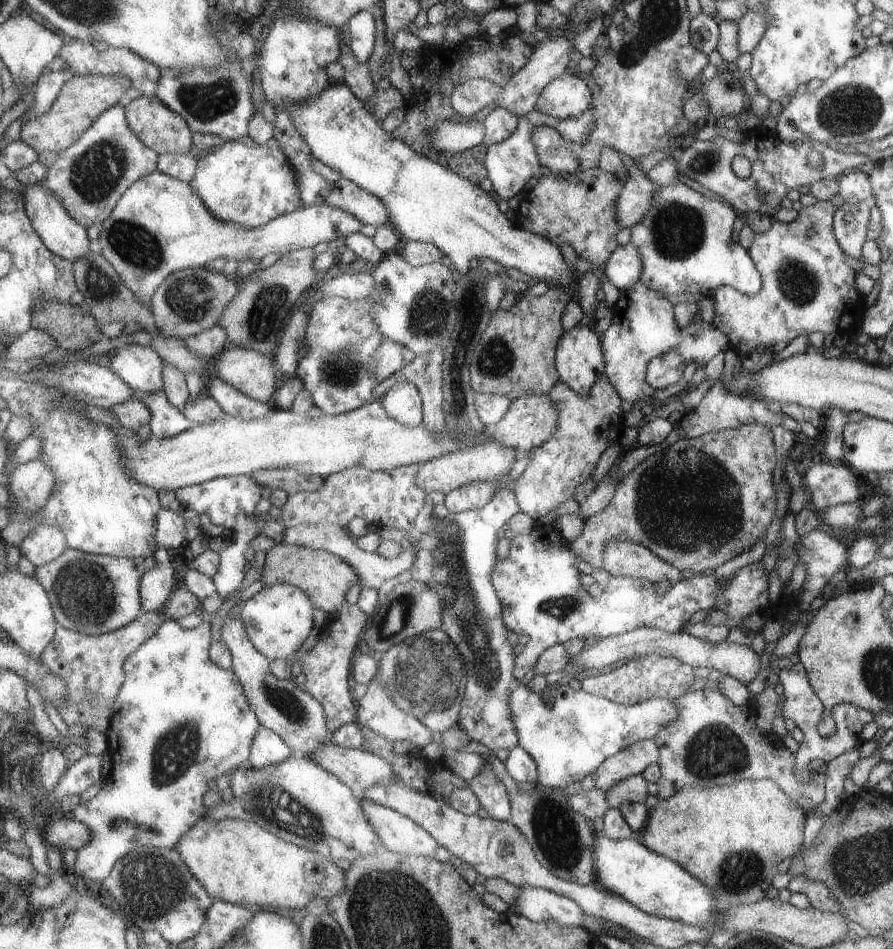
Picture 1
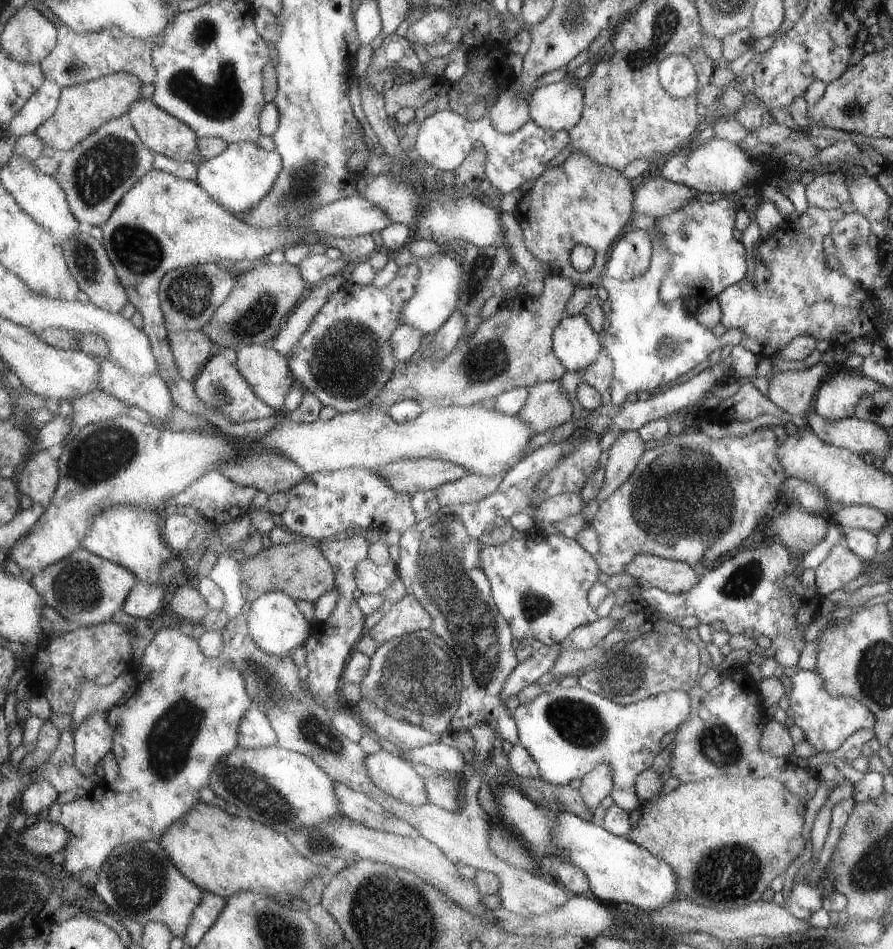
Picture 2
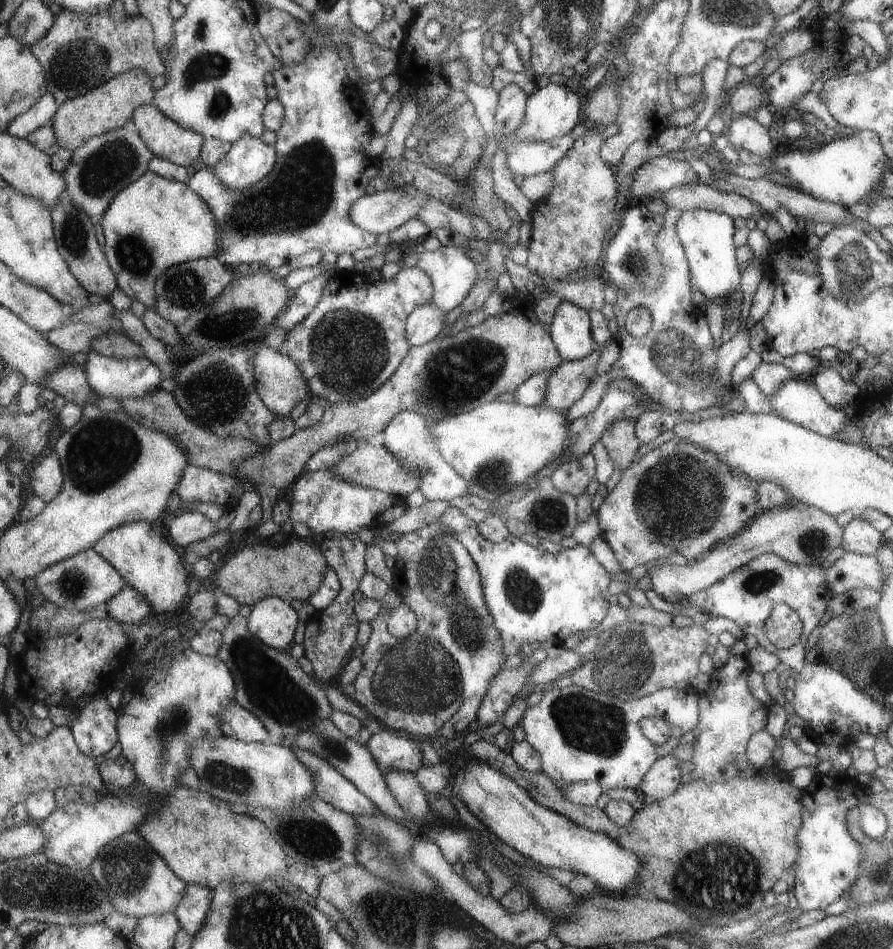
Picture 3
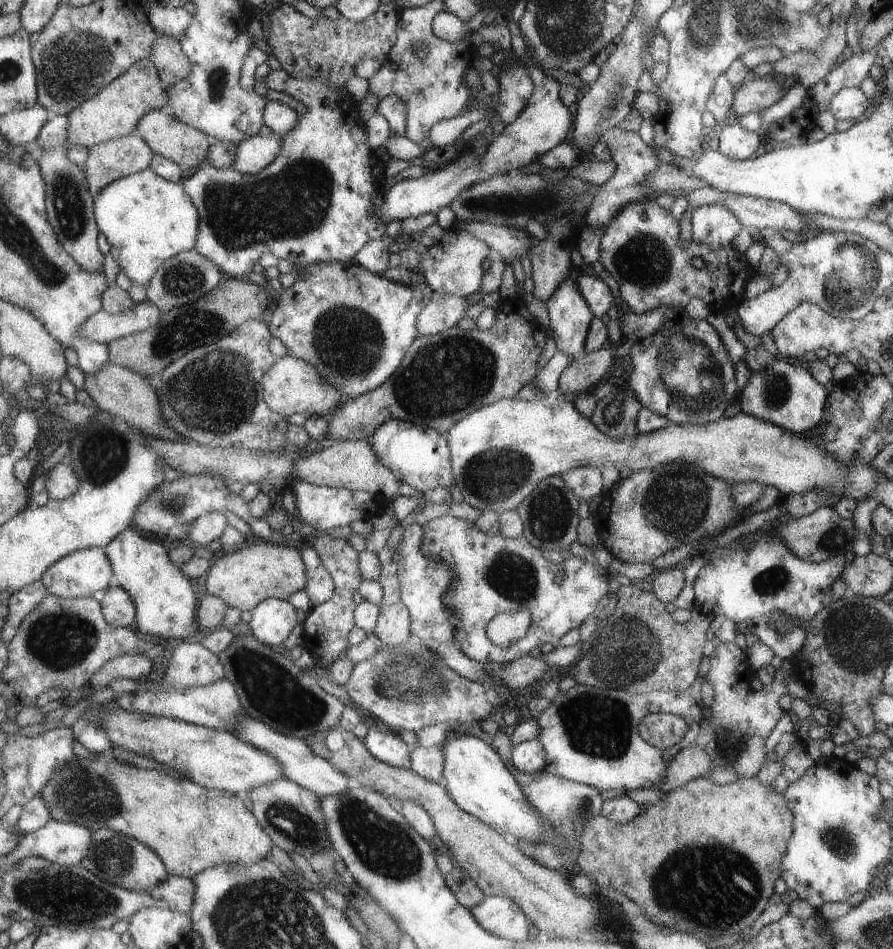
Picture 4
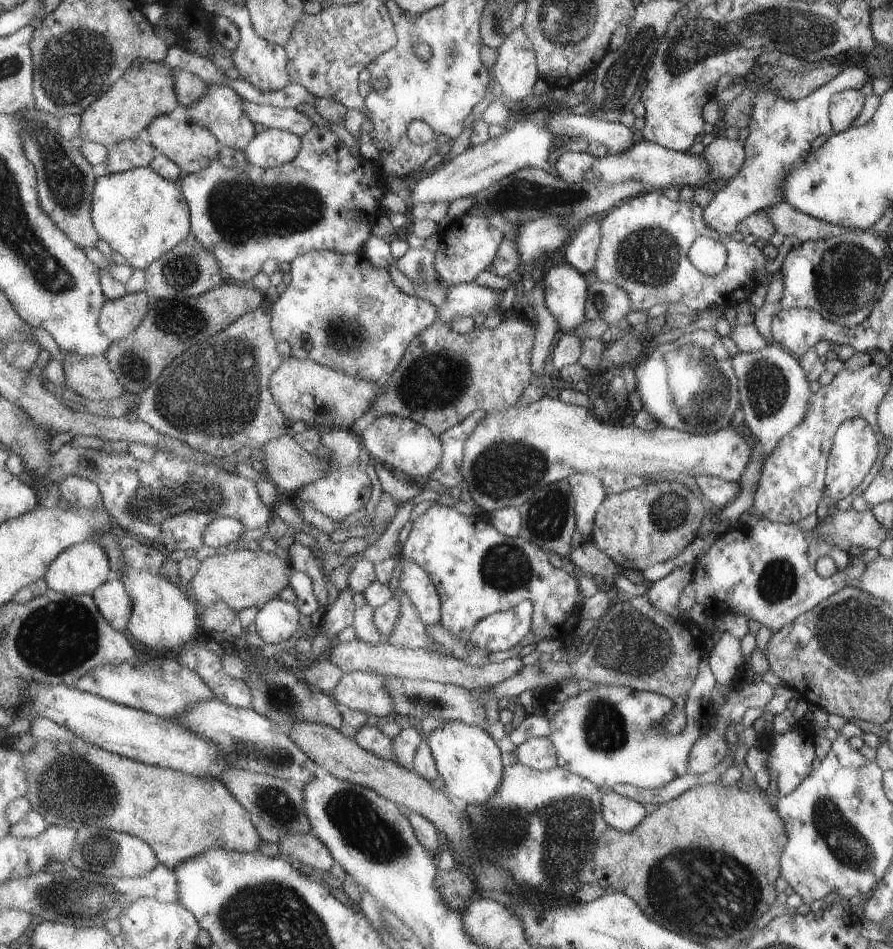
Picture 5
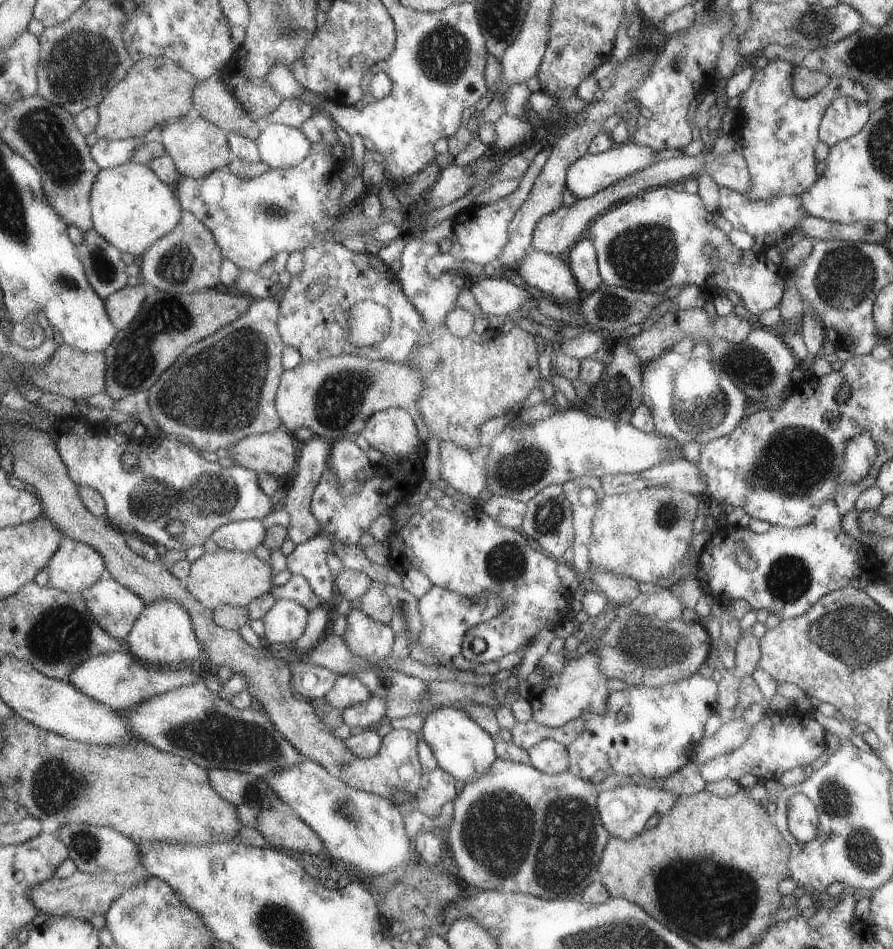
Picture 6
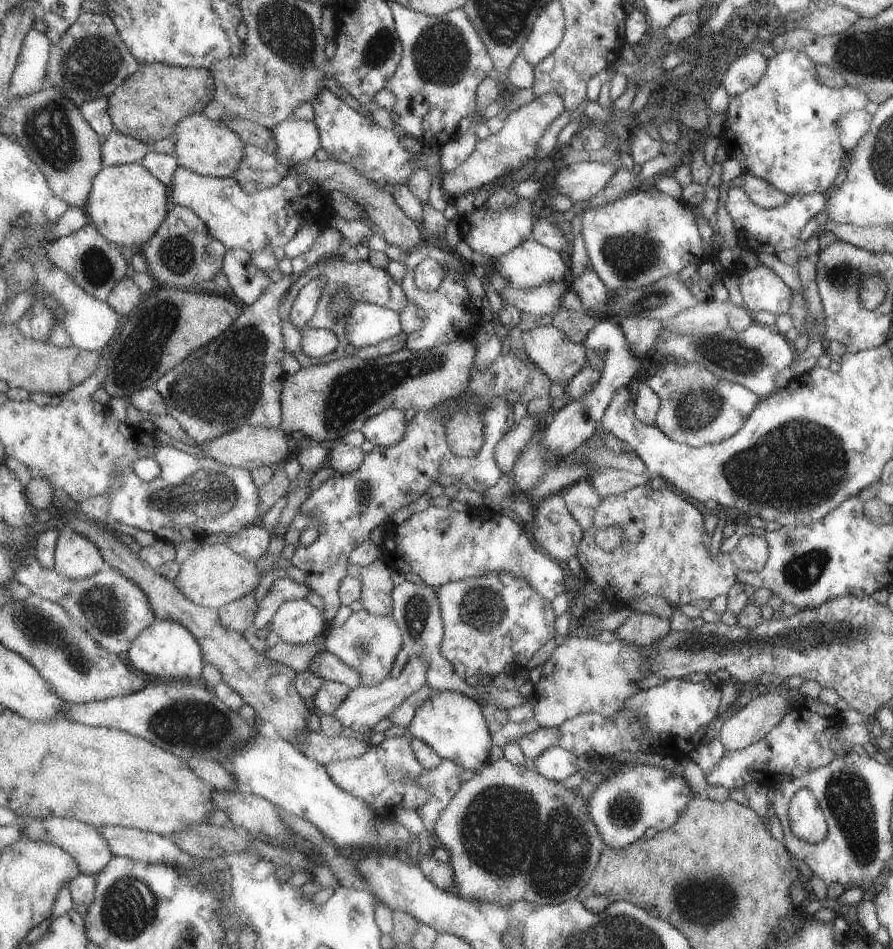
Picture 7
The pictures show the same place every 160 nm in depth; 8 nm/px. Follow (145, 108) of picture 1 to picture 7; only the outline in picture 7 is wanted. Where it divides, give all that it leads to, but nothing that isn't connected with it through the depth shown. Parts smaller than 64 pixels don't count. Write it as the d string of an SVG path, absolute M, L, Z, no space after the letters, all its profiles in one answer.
M195 113L185 117L178 124L173 138L176 144L175 156L180 167L187 167L194 173L208 177L233 177L246 158L246 142L223 120L207 118L206 114Z

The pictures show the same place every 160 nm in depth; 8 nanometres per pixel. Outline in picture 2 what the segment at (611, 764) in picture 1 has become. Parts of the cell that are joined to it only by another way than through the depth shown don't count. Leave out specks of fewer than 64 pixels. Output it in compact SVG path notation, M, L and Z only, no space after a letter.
M599 765L587 773L579 786L580 793L587 806L593 811L602 803L604 798L612 794L614 775L609 765Z

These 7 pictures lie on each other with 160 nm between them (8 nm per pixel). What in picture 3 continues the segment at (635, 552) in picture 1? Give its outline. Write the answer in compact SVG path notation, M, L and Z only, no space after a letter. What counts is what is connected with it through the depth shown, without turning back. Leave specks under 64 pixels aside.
M790 503L760 512L745 529L715 546L715 550L703 558L693 559L693 562L689 560L682 566L657 564L651 567L648 574L652 580L652 588L667 602L676 603L721 580L726 574L761 553L773 553L798 565L824 564L840 549L842 528L837 526L834 517L815 507L808 506L801 510L794 507Z

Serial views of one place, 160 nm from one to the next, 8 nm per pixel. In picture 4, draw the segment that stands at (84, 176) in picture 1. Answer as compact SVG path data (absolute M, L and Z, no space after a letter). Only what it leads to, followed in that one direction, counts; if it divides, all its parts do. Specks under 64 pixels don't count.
M137 132L93 145L83 166L91 192L96 196L112 182L145 170L155 155Z

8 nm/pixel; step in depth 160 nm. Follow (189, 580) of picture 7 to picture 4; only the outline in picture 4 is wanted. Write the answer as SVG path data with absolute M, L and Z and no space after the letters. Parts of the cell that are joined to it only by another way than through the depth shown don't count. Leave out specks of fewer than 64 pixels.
M278 540L251 541L246 547L234 553L225 552L221 557L212 559L211 568L202 579L205 592L222 598L230 607L252 611L260 602L275 597L287 600L291 594L305 588L305 561L301 551L286 547Z

